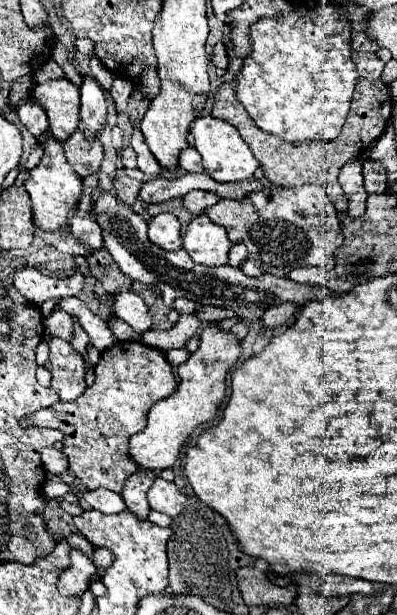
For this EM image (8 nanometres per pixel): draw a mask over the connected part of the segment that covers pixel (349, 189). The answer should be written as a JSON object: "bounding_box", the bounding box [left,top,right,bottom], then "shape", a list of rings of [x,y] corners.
{"bounding_box":[339,154,367,218],"shape":[[[365,154],[349,160],[349,162],[345,164],[345,168],[339,172],[339,184],[343,186],[343,192],[345,192],[347,198],[349,198],[347,216],[351,216],[351,218],[359,218],[359,216],[363,216],[363,212],[365,212],[367,192],[365,192],[365,188],[363,188],[363,174],[361,174],[363,160],[365,160]]]}

